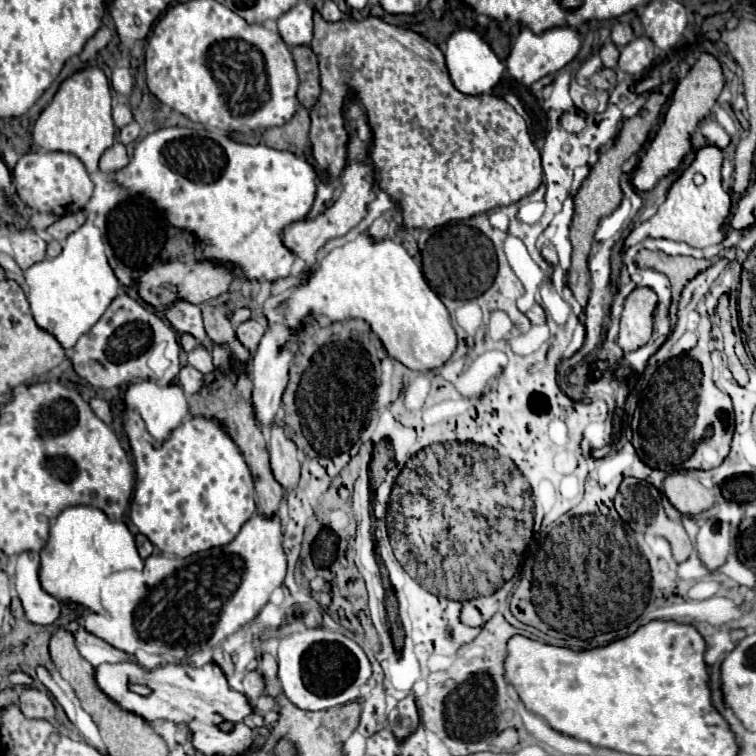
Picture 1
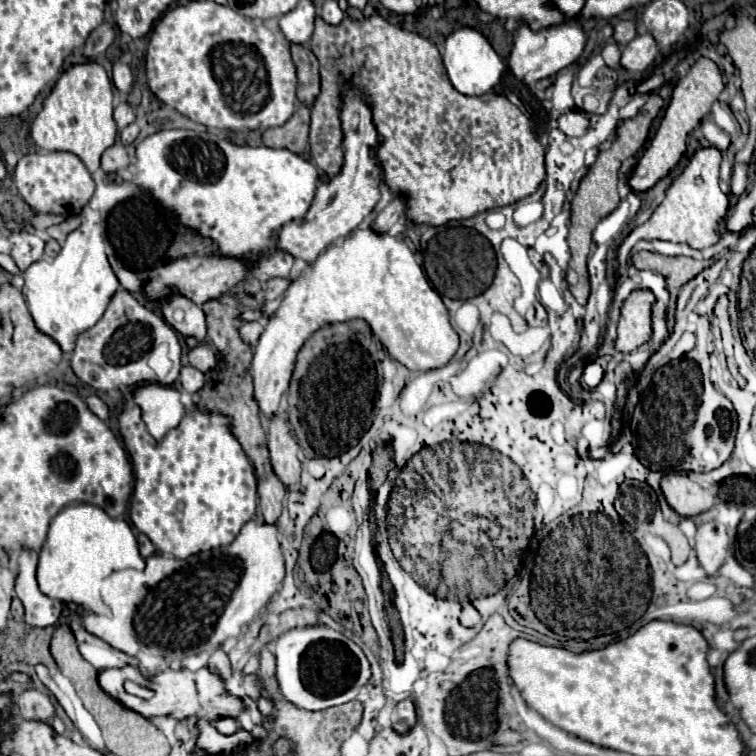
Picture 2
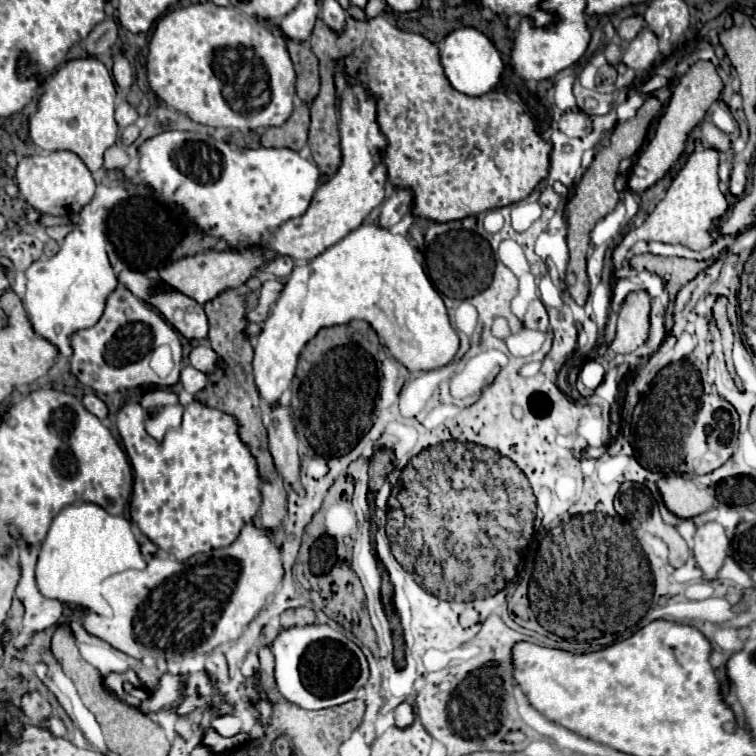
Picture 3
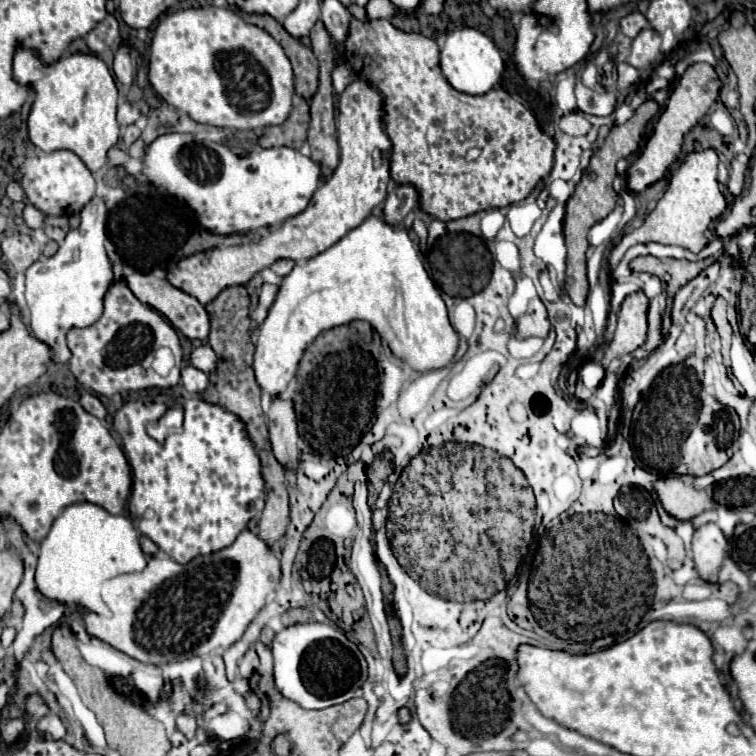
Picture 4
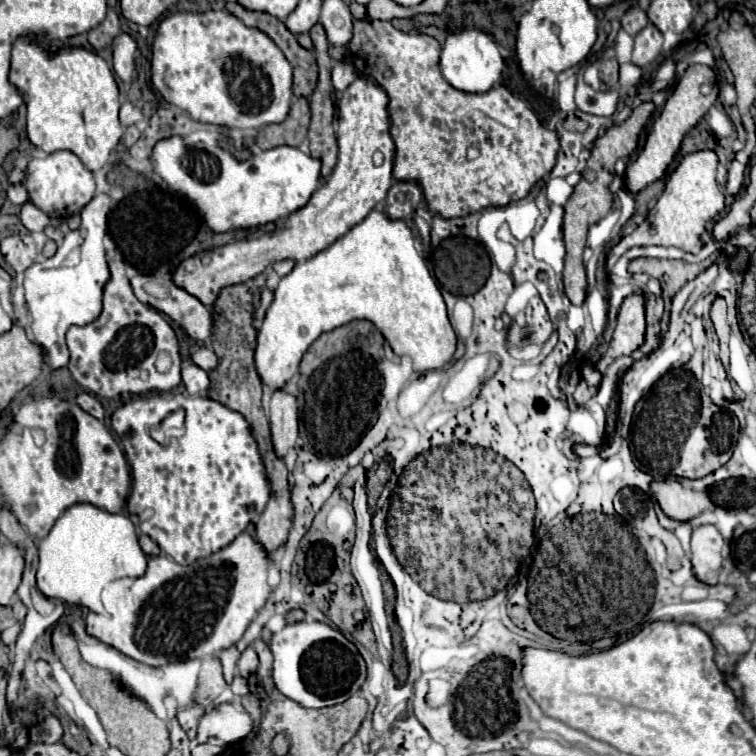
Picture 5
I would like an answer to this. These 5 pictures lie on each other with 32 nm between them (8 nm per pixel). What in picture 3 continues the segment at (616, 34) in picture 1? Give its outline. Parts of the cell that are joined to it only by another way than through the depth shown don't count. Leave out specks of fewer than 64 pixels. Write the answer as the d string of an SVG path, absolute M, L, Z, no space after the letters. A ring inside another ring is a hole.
M632 16L632 18L622 20L622 22L616 26L616 34L620 36L620 40L630 42L630 40L640 32L642 26L644 26L644 20L642 20L640 16Z

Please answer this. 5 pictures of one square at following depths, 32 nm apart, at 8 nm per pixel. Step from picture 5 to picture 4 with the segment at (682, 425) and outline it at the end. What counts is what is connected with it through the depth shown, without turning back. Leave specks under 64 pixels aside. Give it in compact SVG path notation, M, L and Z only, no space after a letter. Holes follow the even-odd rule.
M682 362L682 364L664 368L654 378L648 392L638 398L630 418L630 438L632 438L630 444L634 450L636 464L656 476L662 476L662 478L674 476L674 474L704 476L730 460L730 456L734 454L734 446L738 446L738 430L740 430L738 414L730 406L718 402L710 394L710 390L702 386L702 380L692 364Z

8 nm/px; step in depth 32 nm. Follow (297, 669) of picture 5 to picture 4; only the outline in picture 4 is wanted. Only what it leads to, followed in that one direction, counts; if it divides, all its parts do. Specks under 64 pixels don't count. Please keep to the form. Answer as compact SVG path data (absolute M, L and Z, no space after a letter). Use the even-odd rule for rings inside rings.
M306 622L306 624L294 624L278 632L270 644L274 654L274 680L280 690L280 694L292 702L296 702L302 708L320 710L328 706L342 704L356 696L356 690L366 682L368 678L368 666L354 642L346 638L346 634L338 628L332 628L328 624L320 622Z

